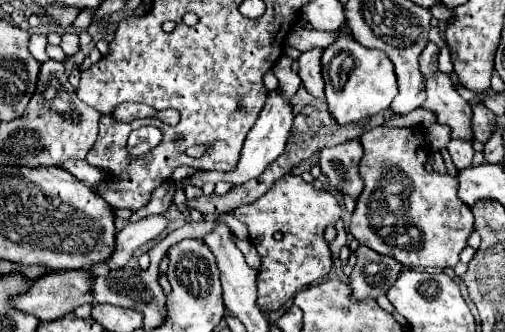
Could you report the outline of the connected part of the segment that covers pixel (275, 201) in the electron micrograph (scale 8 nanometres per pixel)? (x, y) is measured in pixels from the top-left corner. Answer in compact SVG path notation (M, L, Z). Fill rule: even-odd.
M294 175L280 177L260 199L236 209L236 219L242 221L248 227L250 241L254 243L256 251L262 257L262 267L260 267L260 273L258 273L258 279L256 279L258 305L260 305L262 311L280 309L298 291L302 291L308 285L320 283L328 275L328 271L332 269L332 259L330 259L328 241L324 239L324 229L328 225L336 223L340 219L340 213L342 213L342 207L340 207L340 201L336 199L334 193L330 193L326 189L316 189L314 185L306 183L302 177L294 177ZM276 231L282 233L280 241L274 239Z

